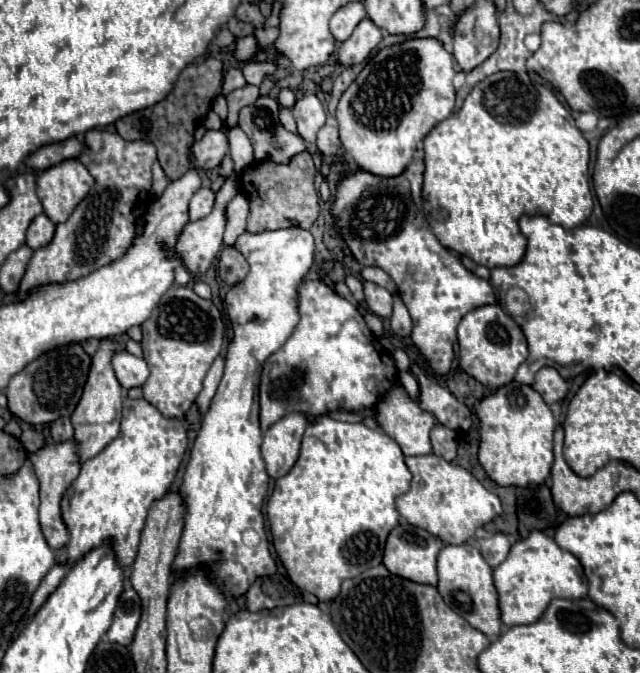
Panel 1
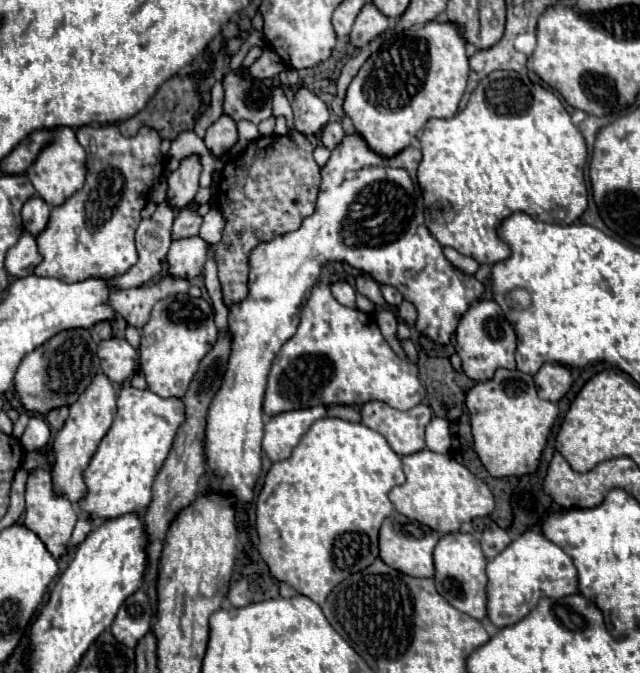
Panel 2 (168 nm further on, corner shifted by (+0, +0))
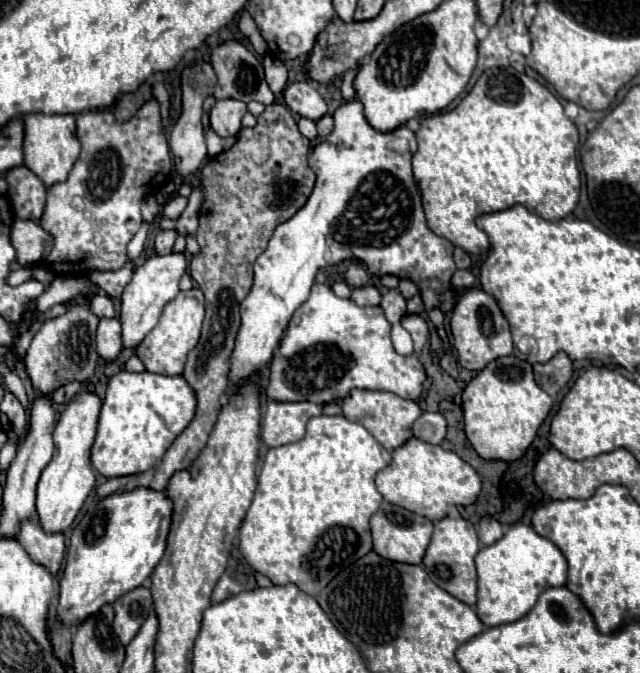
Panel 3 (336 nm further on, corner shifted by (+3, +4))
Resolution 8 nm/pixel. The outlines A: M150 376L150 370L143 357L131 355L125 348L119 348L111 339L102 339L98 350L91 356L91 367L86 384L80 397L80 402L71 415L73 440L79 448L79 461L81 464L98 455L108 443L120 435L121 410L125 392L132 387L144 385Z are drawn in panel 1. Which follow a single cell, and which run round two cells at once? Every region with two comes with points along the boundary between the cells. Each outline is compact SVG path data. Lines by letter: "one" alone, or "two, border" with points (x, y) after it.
A: two, border (119, 349), (111, 356), (110, 364), (115, 378), (125, 391)

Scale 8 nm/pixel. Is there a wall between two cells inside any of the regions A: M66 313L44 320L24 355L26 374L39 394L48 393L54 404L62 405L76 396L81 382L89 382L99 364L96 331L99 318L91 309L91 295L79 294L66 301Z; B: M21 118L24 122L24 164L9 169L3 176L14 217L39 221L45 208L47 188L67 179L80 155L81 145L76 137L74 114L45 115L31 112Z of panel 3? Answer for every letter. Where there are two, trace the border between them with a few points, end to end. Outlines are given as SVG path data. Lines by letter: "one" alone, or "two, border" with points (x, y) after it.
A: two, border (80, 382), (69, 381), (62, 383), (50, 394)
B: two, border (24, 163), (36, 174), (47, 187)

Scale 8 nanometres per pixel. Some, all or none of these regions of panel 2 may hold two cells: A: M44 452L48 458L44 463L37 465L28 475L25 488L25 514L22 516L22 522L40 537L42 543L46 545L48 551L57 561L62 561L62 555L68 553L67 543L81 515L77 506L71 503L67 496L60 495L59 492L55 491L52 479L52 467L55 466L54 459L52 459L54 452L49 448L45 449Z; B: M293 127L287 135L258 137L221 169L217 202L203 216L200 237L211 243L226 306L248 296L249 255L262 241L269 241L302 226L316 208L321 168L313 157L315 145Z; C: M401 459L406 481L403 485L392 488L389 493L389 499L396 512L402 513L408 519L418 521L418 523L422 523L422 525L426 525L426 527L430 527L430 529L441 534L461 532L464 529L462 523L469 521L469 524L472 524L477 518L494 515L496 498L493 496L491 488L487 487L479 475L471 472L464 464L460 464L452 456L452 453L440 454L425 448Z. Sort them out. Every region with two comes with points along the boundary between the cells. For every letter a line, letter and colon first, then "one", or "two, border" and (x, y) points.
A: one
B: two, border (215, 203), (221, 210), (225, 224), (221, 238), (211, 246)
C: one

